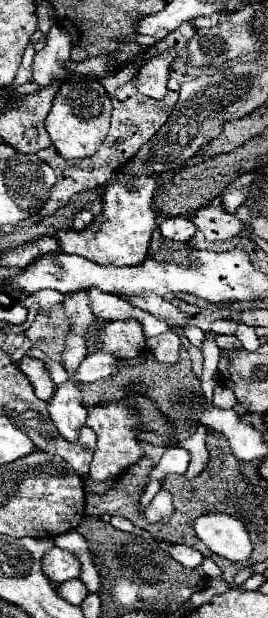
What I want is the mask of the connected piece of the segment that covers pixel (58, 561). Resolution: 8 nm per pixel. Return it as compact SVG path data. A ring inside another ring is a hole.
M56 548L56 552L60 552L60 554L52 554L52 550L44 554L44 558L42 558L44 574L58 584L72 580L72 578L78 578L80 576L78 558L74 558L74 554L58 550L58 548Z

